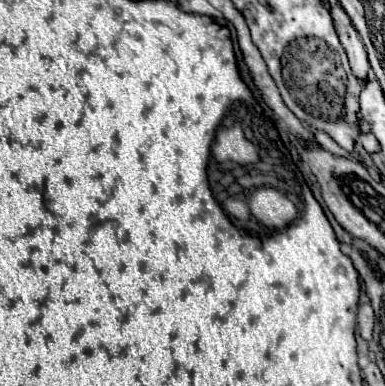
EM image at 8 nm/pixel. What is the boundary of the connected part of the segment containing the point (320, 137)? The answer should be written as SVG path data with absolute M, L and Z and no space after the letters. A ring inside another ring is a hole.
M311 130L316 137L317 142L326 150L332 152L335 155L342 156L354 160L351 154L341 148L328 134L323 131Z

